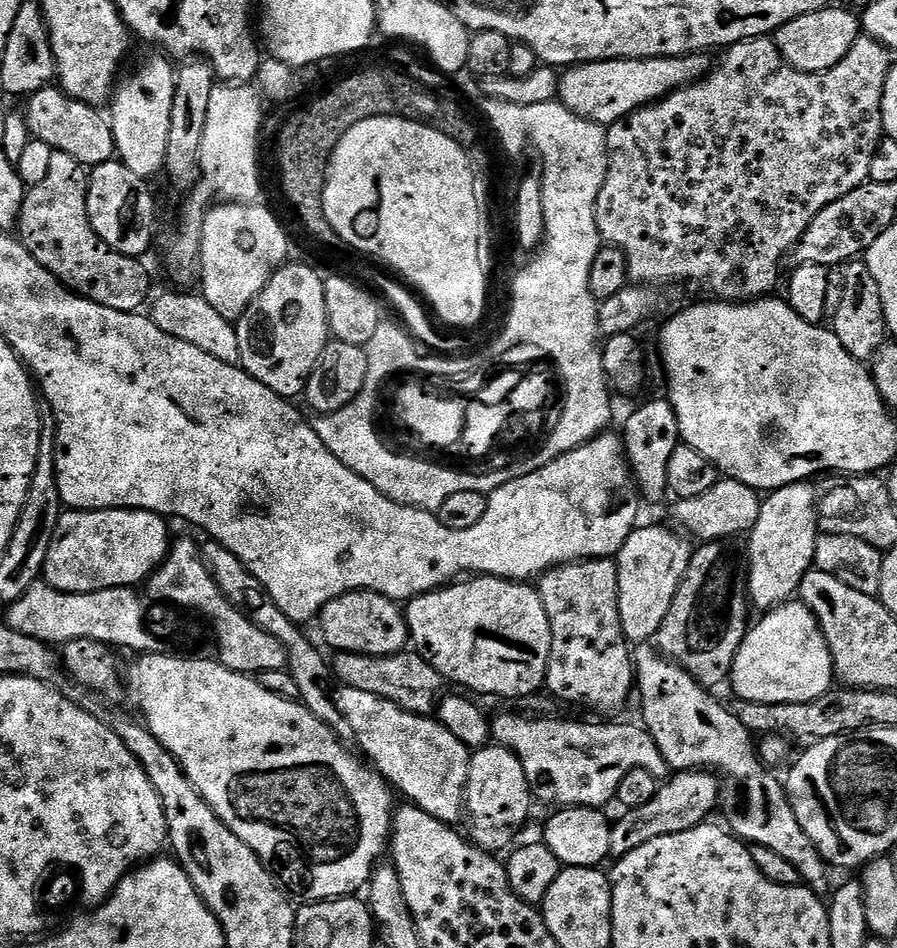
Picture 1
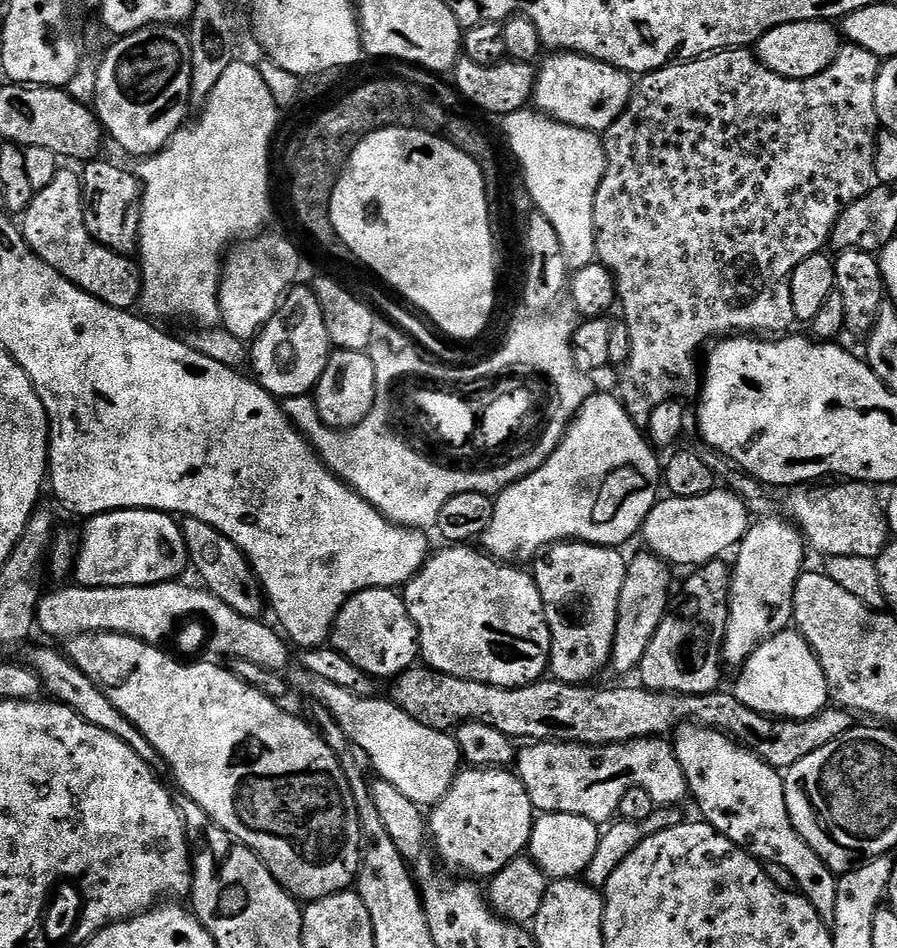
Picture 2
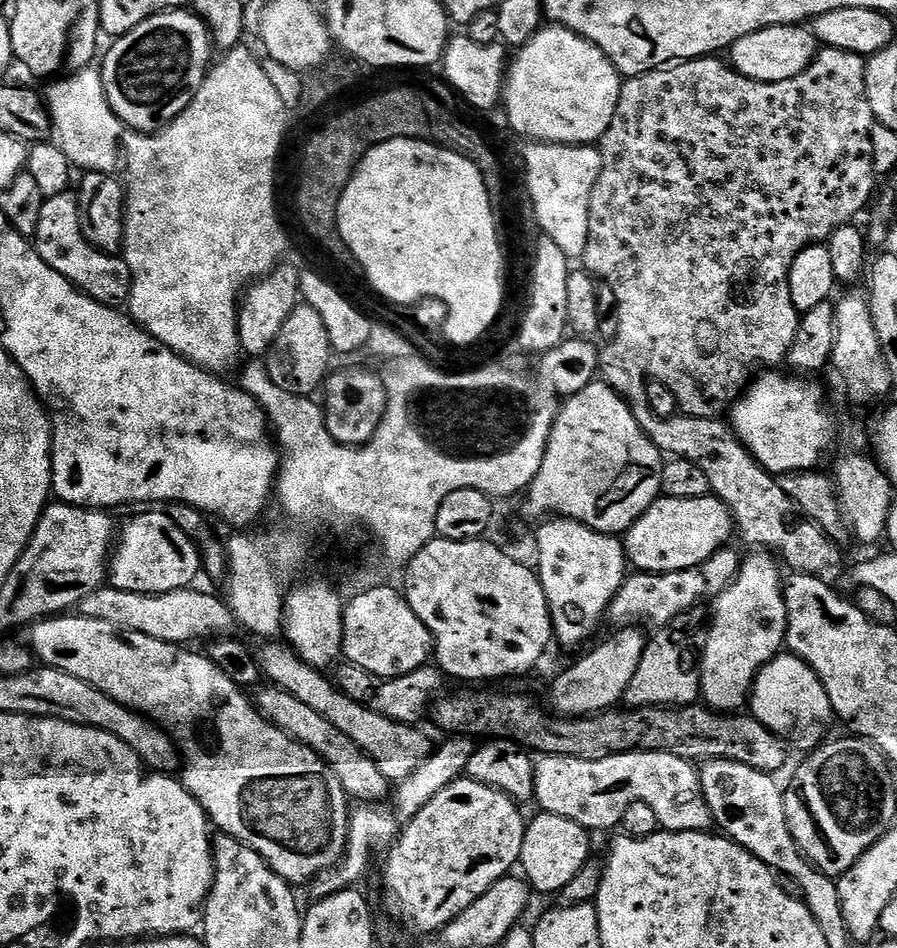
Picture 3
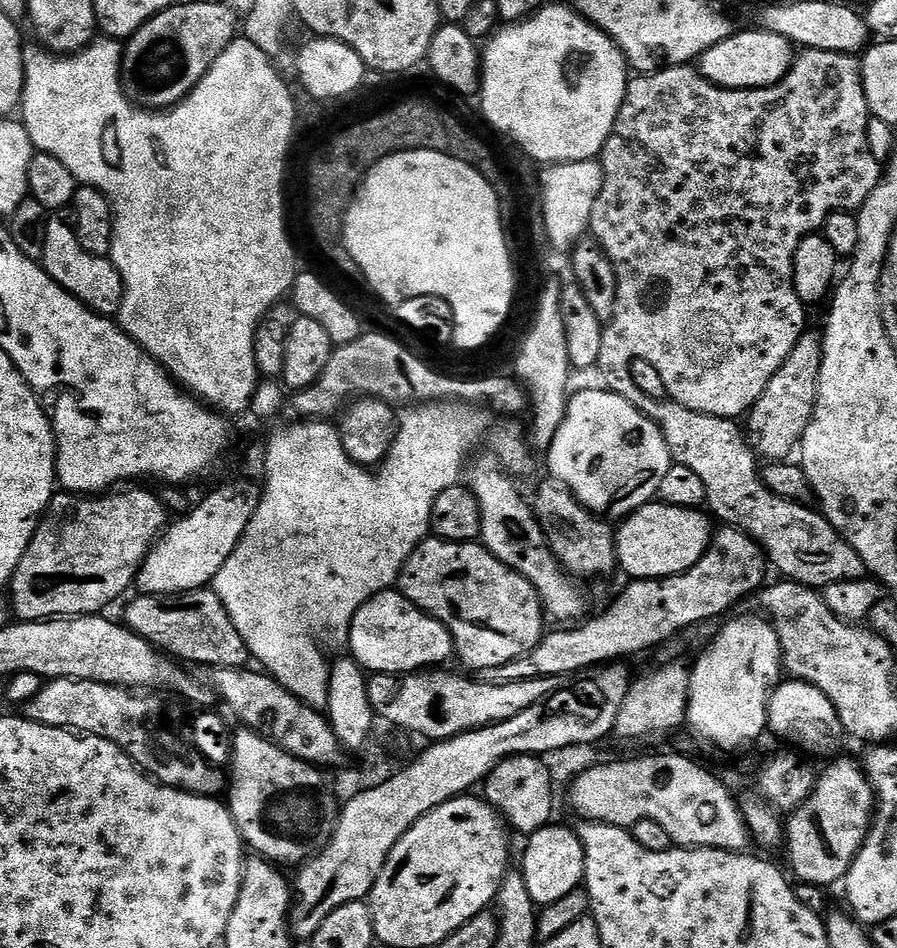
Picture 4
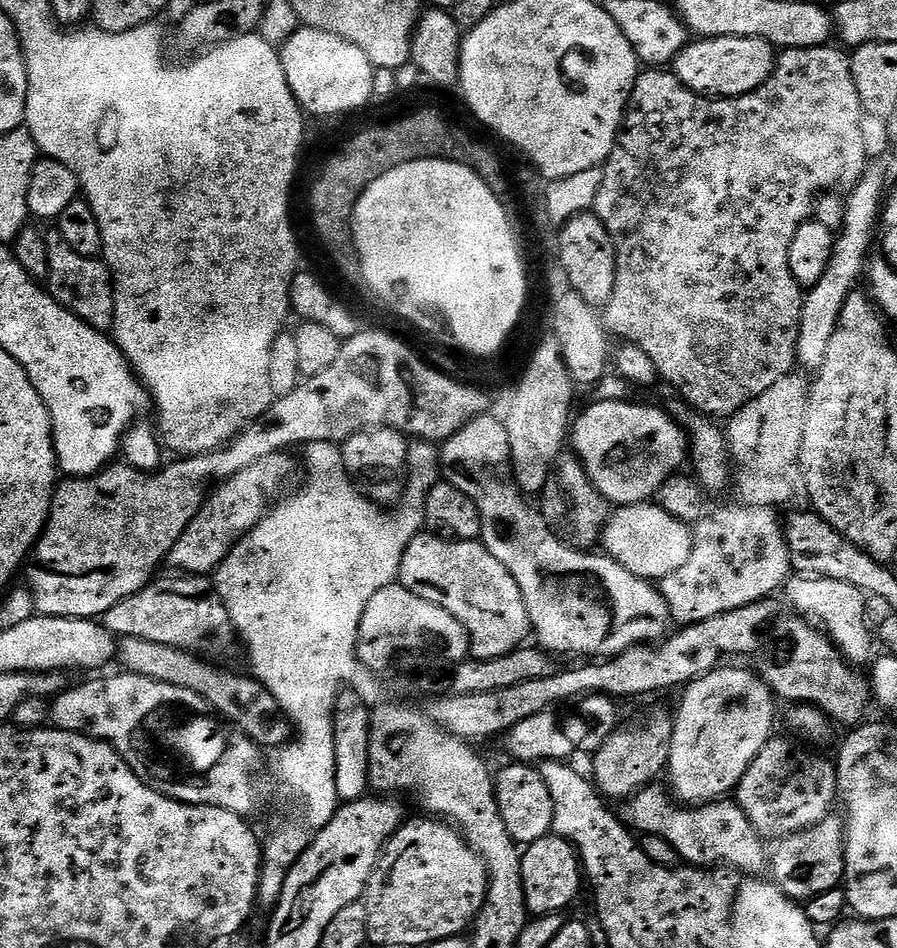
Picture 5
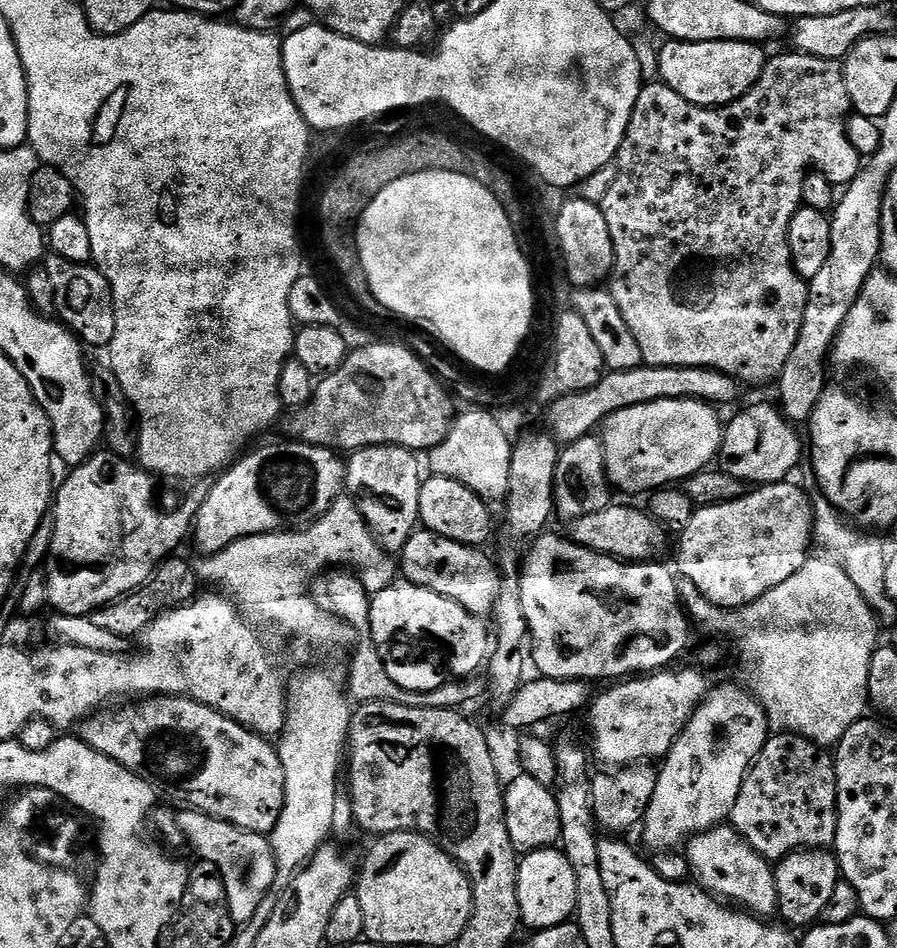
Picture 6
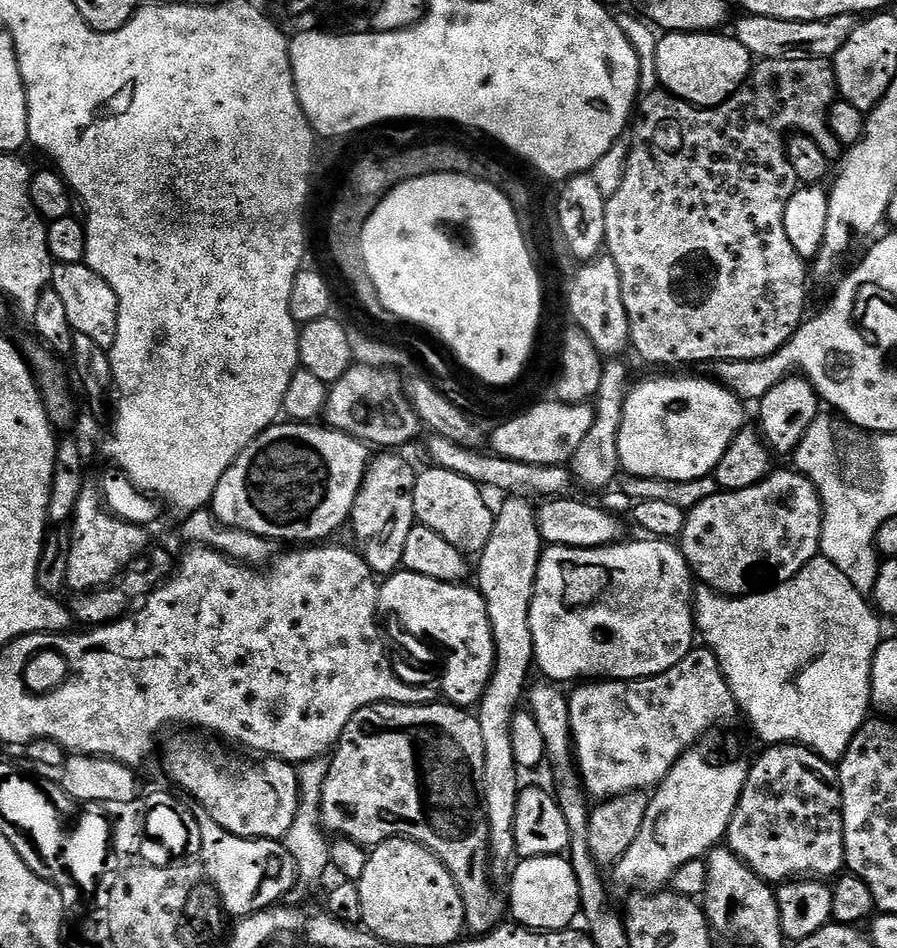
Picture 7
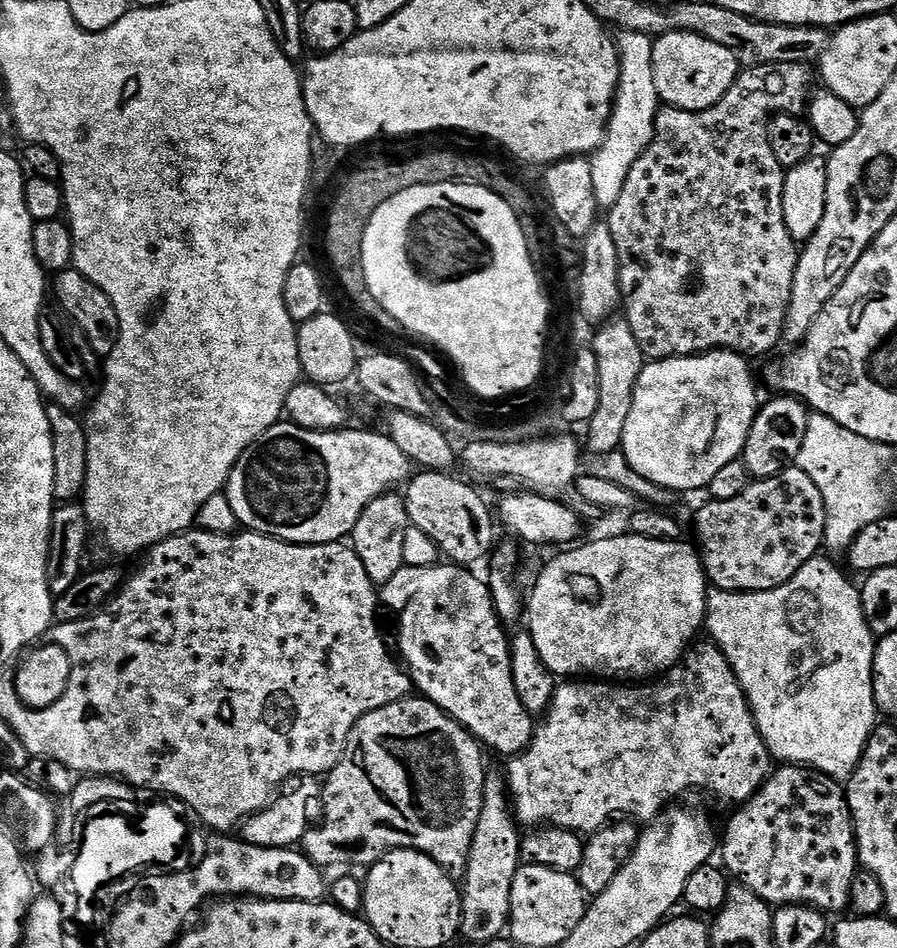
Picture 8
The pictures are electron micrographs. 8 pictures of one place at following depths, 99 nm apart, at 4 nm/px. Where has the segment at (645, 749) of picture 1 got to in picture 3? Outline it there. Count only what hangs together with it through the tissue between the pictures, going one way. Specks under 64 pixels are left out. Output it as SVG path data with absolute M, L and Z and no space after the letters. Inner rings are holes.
M627 752L597 760L541 755L536 760L535 801L540 804L540 812L570 818L570 822L578 822L589 830L623 825L626 810L630 810L630 806L636 802L646 802L646 806L654 809L661 829L665 832L707 832L714 824L712 810L702 792L697 765L665 752Z

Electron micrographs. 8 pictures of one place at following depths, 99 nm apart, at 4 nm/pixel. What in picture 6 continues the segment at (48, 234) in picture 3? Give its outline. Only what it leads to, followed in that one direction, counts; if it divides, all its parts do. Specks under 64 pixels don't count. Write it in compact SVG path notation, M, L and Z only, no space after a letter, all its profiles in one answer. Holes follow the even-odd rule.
M49 255L42 266L50 274L50 283L54 286L55 315L60 323L66 325L76 339L89 349L107 349L114 338L116 321L116 311L112 305L112 287L108 279L92 264L66 262L66 258L61 256Z

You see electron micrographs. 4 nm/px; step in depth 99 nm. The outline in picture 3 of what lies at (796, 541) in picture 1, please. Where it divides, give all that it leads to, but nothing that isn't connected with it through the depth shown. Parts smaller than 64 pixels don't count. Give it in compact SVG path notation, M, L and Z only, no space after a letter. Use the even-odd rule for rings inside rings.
M752 555L756 556L743 561L736 583L714 601L716 617L712 620L712 629L707 629L708 642L704 661L700 663L703 703L725 714L739 713L743 709L740 707L749 703L756 675L781 655L788 639L788 611L780 580L781 565L771 555Z

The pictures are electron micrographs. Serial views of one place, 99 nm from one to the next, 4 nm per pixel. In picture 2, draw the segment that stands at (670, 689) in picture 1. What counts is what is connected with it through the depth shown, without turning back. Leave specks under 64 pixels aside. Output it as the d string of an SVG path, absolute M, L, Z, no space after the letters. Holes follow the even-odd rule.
M686 723L679 725L674 733L676 757L688 779L691 799L696 799L703 819L714 830L718 830L730 842L744 849L761 862L777 864L787 870L796 883L797 889L811 902L814 910L825 921L834 918L835 906L838 903L838 876L810 850L810 846L794 830L790 822L790 814L786 810L786 794L784 793L784 777L777 769L771 768L762 758L758 758L748 748L736 743L725 732L716 728L703 728L700 724Z

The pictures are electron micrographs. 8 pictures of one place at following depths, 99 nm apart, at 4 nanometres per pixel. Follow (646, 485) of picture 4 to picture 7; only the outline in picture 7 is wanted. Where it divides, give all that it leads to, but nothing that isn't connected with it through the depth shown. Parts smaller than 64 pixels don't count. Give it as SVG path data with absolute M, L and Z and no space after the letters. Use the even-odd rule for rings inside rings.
M656 376L629 391L618 434L620 467L627 475L690 482L715 473L718 462L722 462L722 454L726 454L730 442L745 427L745 405L719 380L707 379L700 376Z

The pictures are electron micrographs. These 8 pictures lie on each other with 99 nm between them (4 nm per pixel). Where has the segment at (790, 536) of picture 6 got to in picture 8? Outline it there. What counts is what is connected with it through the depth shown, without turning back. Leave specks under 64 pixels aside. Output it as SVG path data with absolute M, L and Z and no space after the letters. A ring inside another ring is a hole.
M798 467L787 468L774 478L749 483L747 490L738 494L738 498L709 499L707 503L696 512L695 543L711 587L727 592L774 590L790 582L790 578L794 578L794 574L798 574L798 570L802 570L802 566L806 566L806 562L810 562L821 551L826 526L822 494L818 494L818 486L814 486L814 482L810 482L810 478L806 478L806 474L802 474Z

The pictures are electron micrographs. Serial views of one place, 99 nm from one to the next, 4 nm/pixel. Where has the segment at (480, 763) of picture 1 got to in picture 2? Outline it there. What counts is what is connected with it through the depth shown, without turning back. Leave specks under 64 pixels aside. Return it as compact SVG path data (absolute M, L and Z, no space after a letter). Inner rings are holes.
M465 767L456 773L452 788L430 812L430 836L434 848L444 855L448 864L461 868L461 873L472 878L491 878L497 876L510 861L516 859L527 849L532 837L534 809L530 794L515 771L507 768Z

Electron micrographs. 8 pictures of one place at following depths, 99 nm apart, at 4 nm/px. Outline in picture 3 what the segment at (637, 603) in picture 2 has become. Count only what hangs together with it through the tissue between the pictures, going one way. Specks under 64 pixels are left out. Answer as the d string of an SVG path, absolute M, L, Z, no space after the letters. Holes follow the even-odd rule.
M636 626L621 628L593 652L585 651L585 656L577 664L570 665L553 682L551 711L558 716L579 718L599 716L601 712L615 709L623 701L626 686L630 686L630 678L634 678L635 672L638 671L638 662L642 662L642 654L648 645L649 637L640 632L643 631Z

